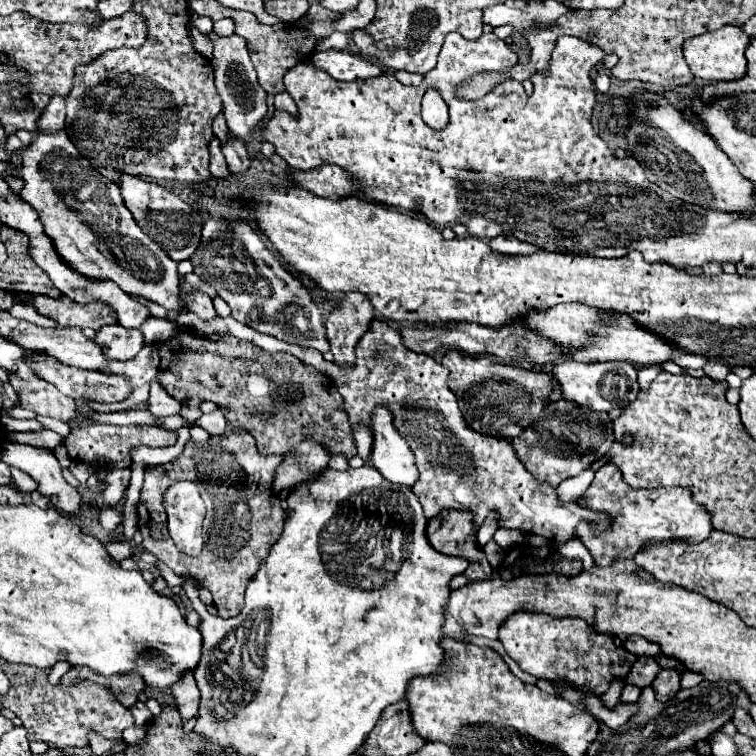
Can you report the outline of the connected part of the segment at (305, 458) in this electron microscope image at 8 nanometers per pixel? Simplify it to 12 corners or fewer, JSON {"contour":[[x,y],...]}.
{"contour":[[303,441],[275,471],[273,491],[317,477],[329,453]]}

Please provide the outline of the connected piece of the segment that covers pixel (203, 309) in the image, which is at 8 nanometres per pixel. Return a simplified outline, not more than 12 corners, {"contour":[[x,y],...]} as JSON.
{"contour":[[201,291],[187,297],[187,309],[209,321],[217,313],[211,297]]}

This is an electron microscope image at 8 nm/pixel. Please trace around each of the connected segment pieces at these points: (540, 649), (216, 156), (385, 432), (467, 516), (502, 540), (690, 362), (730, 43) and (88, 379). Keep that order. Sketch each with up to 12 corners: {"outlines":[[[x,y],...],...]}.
{"outlines":[[[515,613],[499,641],[537,679],[603,695],[637,657],[581,619]],[[217,137],[209,143],[211,175],[229,177]],[[385,407],[373,411],[373,465],[413,487],[419,471]],[[443,511],[429,521],[427,539],[443,555],[465,557],[463,575],[493,575],[477,545],[467,511]],[[497,529],[493,541],[503,549],[523,543],[521,531]],[[677,351],[673,363],[687,369],[703,369],[709,363],[705,355],[683,355]],[[725,25],[683,43],[703,81],[745,75],[749,35]],[[29,349],[25,365],[71,399],[123,401],[131,383]]]}

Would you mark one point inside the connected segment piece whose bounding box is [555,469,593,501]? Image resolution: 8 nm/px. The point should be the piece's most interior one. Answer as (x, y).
(570, 490)

